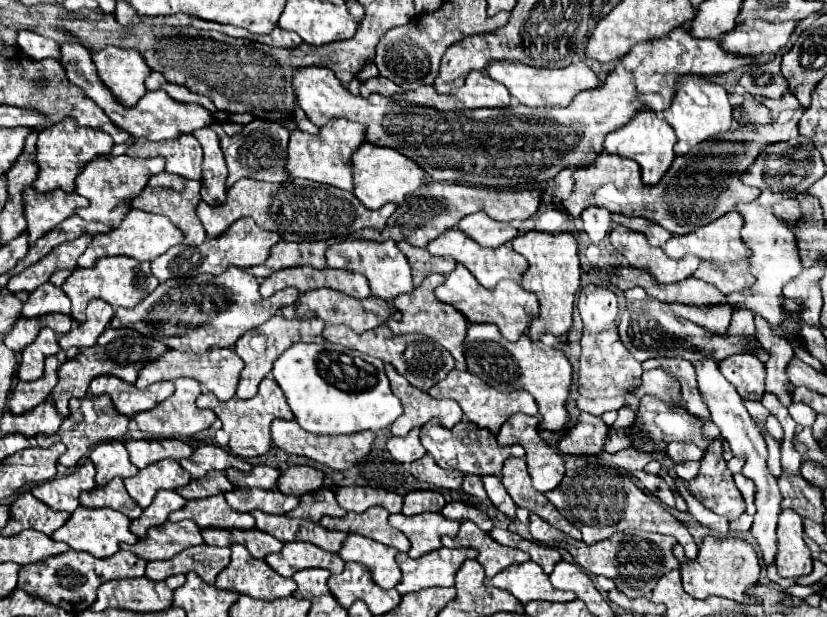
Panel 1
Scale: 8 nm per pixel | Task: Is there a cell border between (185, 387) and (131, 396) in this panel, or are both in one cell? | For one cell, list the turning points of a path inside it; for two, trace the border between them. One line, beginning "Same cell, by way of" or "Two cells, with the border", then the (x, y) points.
Two cells, with the border (133, 418), (136, 414), (151, 410), (158, 404), (165, 402), (166, 398), (170, 398), (175, 392), (174, 383)

